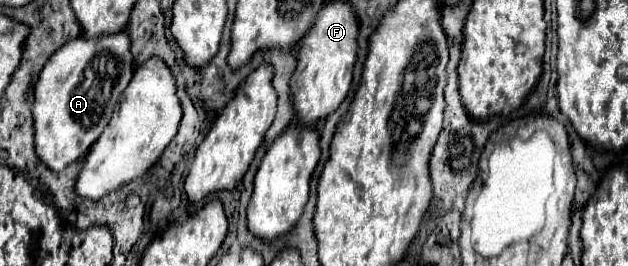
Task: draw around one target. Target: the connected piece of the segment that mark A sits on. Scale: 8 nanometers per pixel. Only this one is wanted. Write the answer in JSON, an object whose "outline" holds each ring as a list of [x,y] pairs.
{"outline":[[[125,31],[71,39],[49,57],[33,89],[35,151],[49,169],[61,171],[91,149],[133,79],[133,71],[131,39]]]}

